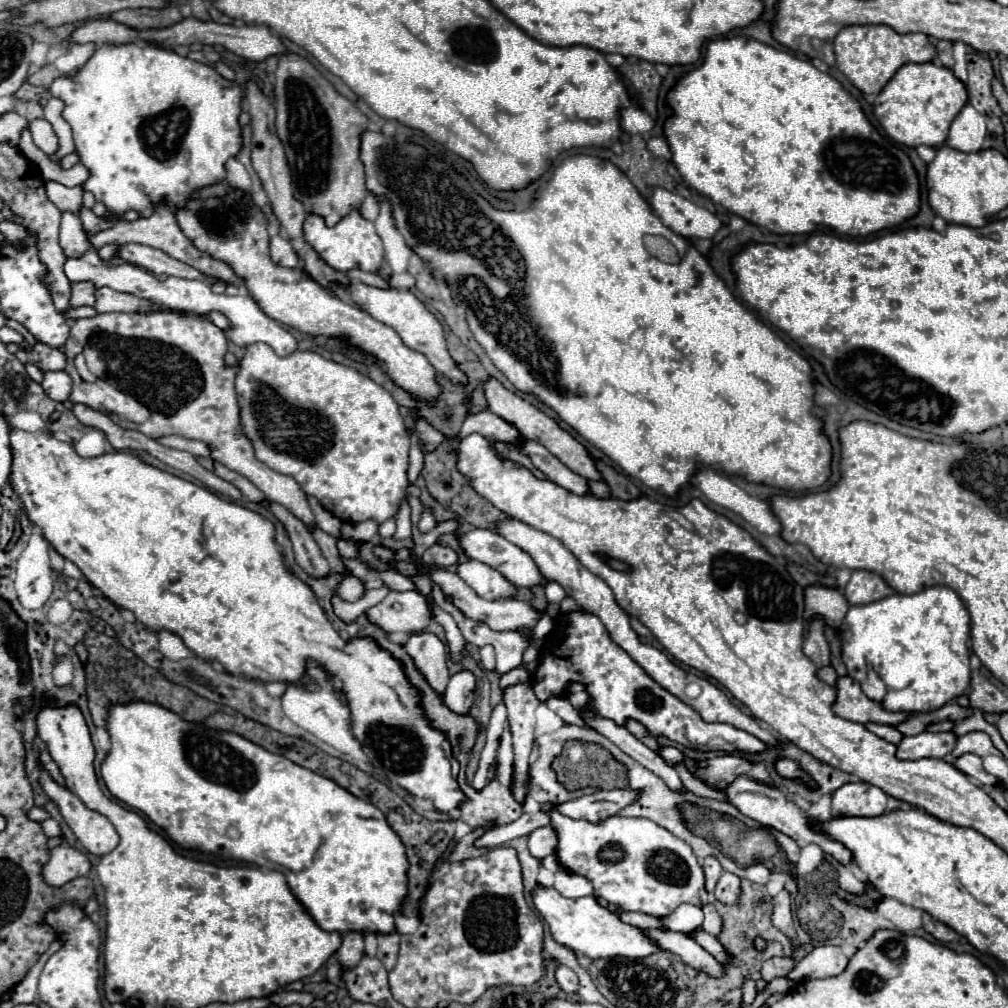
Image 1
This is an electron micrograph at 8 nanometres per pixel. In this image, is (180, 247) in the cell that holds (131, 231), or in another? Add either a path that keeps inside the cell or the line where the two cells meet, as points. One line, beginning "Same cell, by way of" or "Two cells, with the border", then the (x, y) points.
Same cell, by way of (177, 247)

